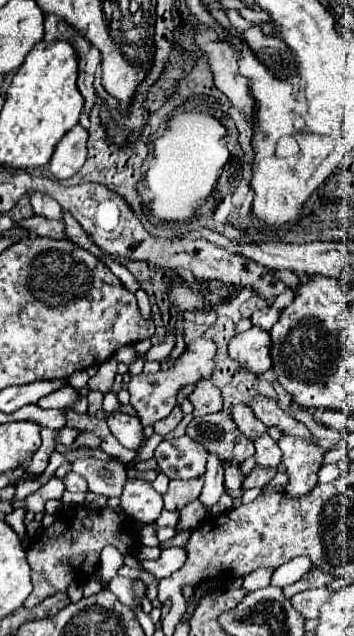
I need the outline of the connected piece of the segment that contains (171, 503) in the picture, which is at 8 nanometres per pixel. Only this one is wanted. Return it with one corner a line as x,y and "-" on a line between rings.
197,477
197,479
171,479
169,481
169,491
163,495
165,499
165,509
169,511
179,511
183,507
183,503
189,503
191,499
199,497
201,489
203,489
203,481
205,477

